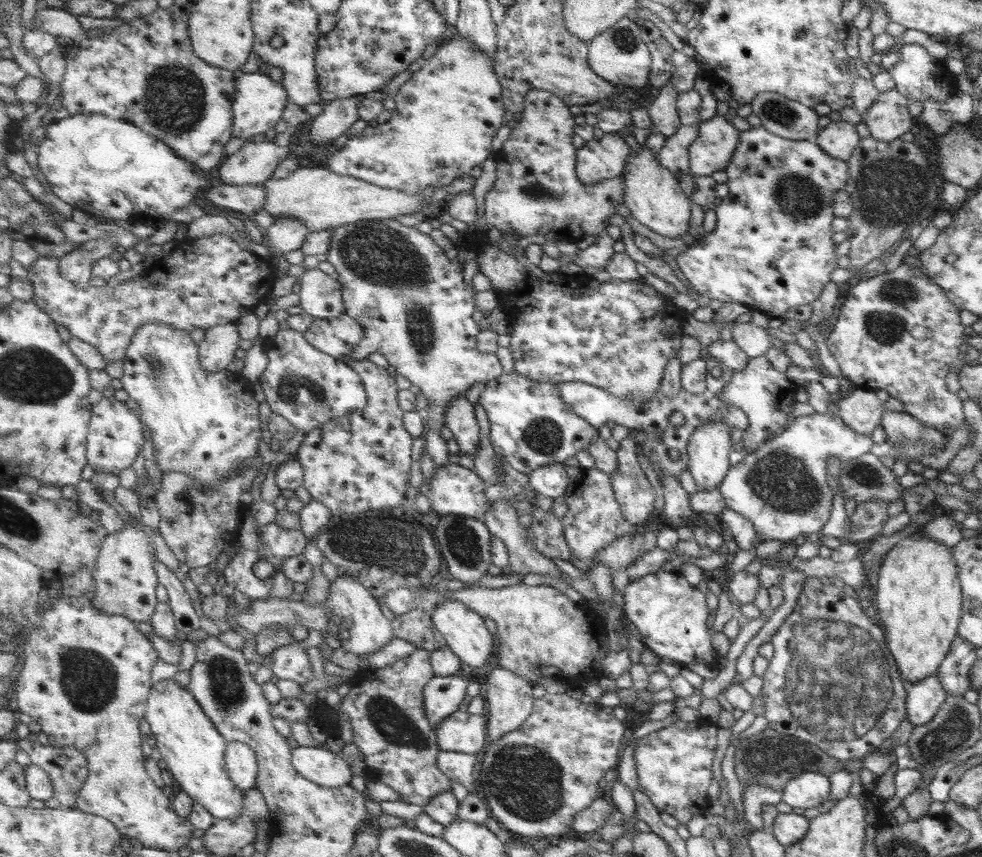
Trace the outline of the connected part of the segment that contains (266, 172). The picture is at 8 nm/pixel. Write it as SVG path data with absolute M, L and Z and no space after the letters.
M252 140L246 143L237 153L226 158L220 166L220 177L225 185L266 184L274 178L277 167L282 160L294 153L294 149L290 149L290 146L278 146L272 140L265 140L261 143Z

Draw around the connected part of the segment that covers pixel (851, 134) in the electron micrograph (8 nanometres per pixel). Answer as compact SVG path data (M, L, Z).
M840 120L820 129L816 143L832 158L847 161L860 139L856 126Z

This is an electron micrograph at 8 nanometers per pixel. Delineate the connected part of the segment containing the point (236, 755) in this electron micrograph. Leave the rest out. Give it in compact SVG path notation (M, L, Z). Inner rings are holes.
M229 741L227 763L232 780L243 790L257 786L260 763L256 751L245 742Z

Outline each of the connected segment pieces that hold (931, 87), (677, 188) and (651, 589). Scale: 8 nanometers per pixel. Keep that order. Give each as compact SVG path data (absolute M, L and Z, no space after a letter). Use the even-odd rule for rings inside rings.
M907 43L896 48L900 53L900 61L893 66L888 74L895 81L895 90L908 99L908 101L946 101L957 85L955 76L952 75L944 64L944 60L931 56L924 47Z
M646 144L642 146L641 151L632 153L623 172L623 176L626 176L626 206L636 219L654 232L664 237L680 238L692 228L691 199L684 193L676 175L660 162L658 153Z
M667 568L662 569L656 574L631 582L629 588L626 588L625 613L633 621L643 636L643 642L654 653L659 655L664 661L670 659L678 661L683 665L689 664L712 664L718 658L718 652L712 646L713 637L708 633L710 628L708 616L710 610L705 602L705 595L678 571Z

